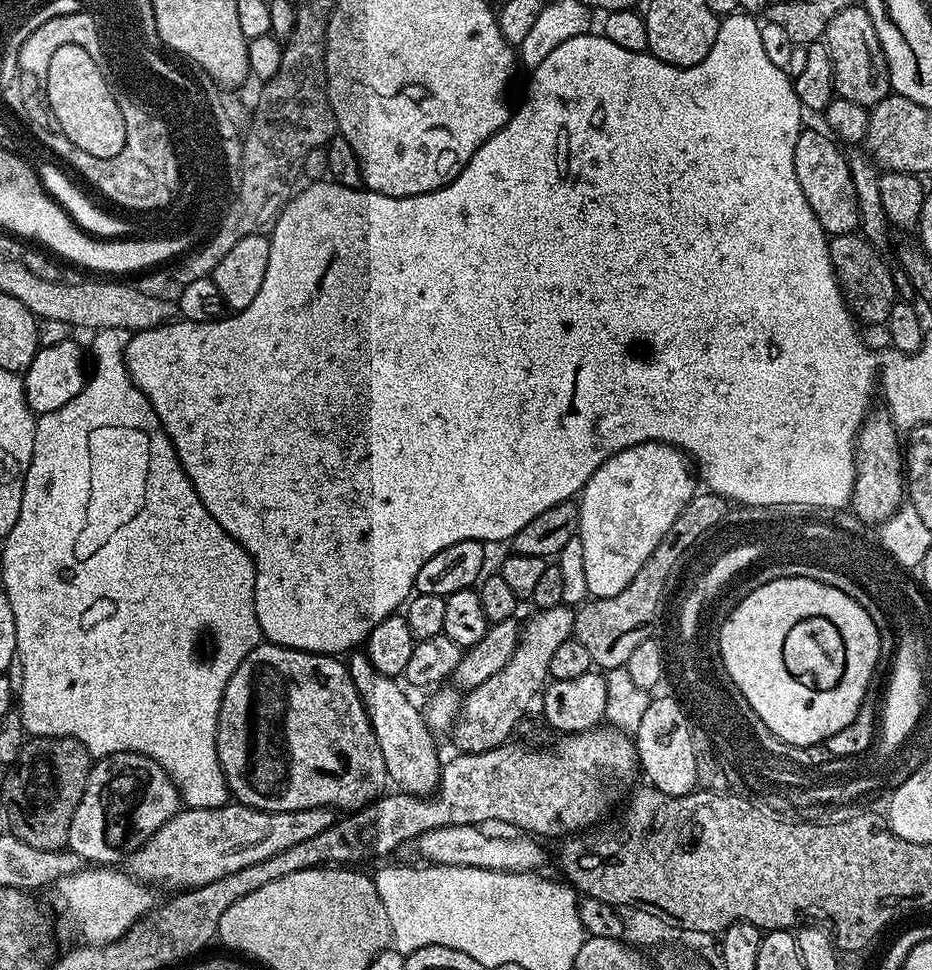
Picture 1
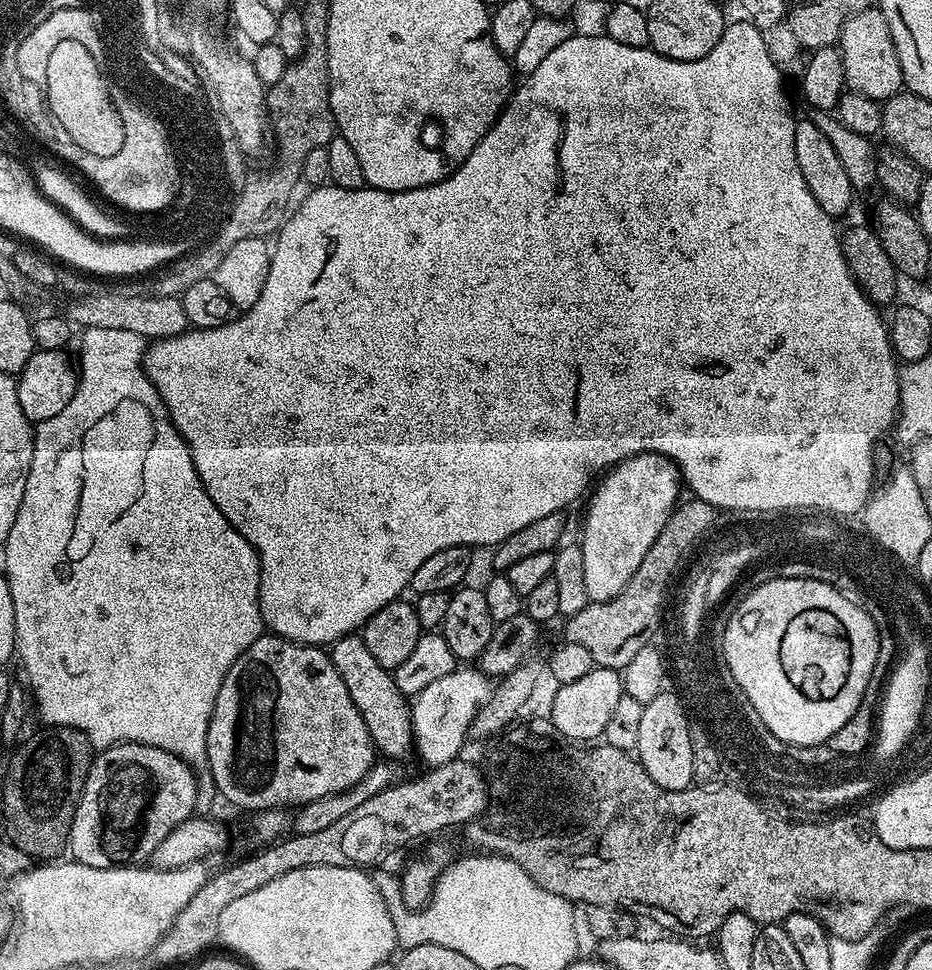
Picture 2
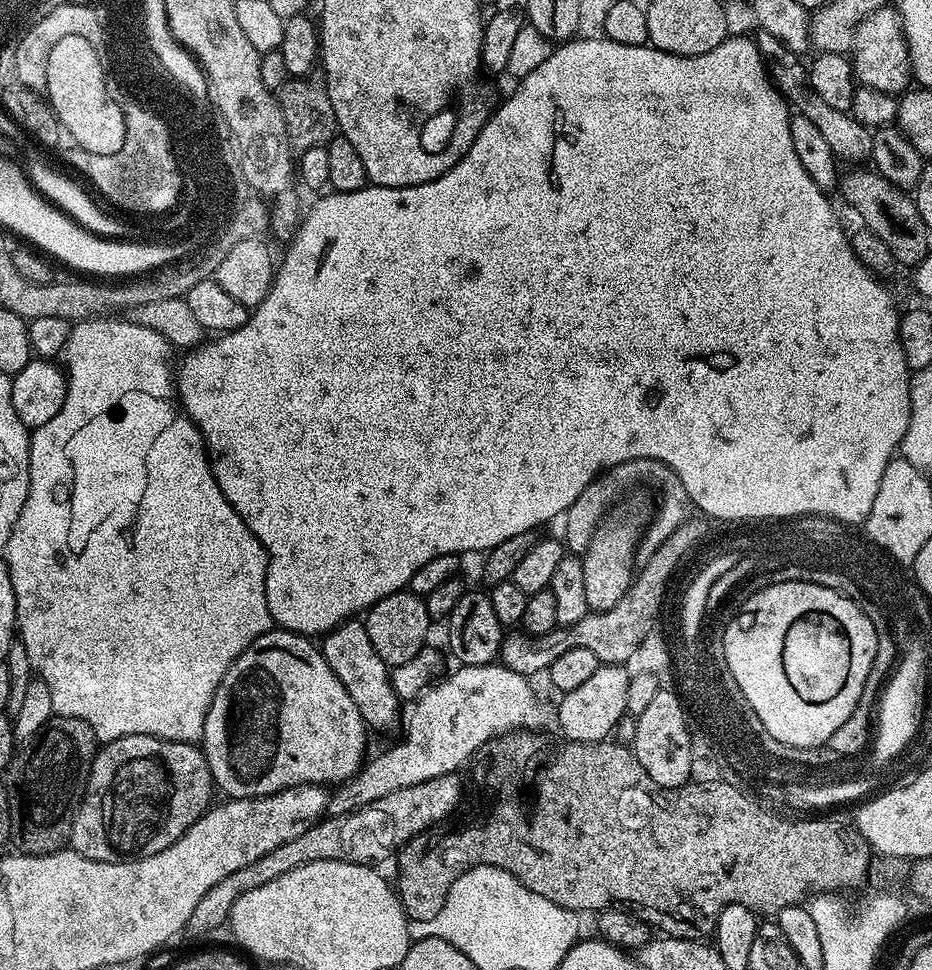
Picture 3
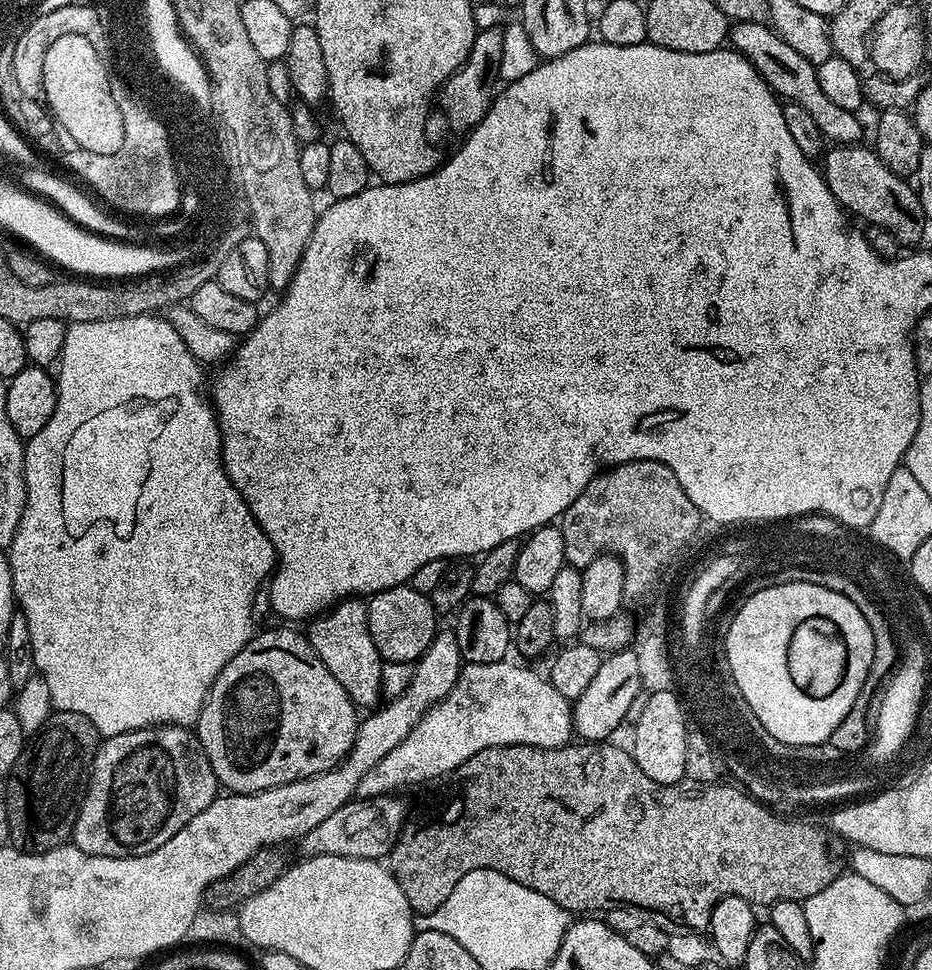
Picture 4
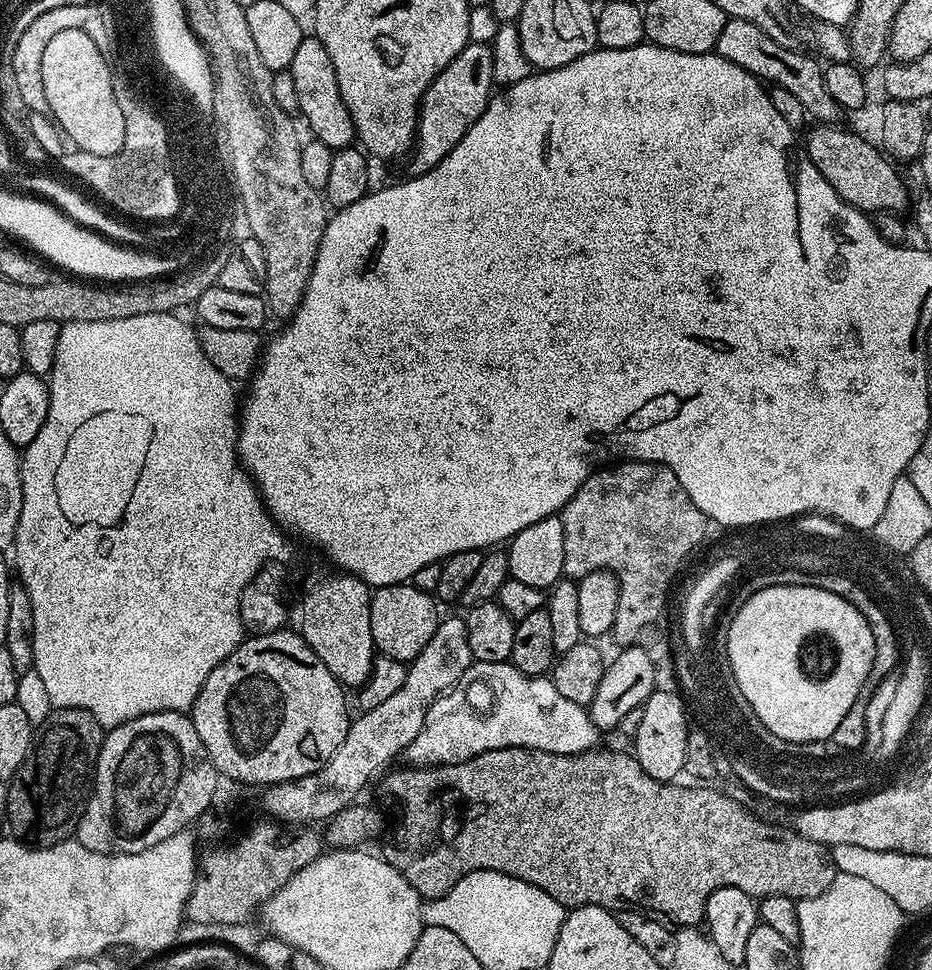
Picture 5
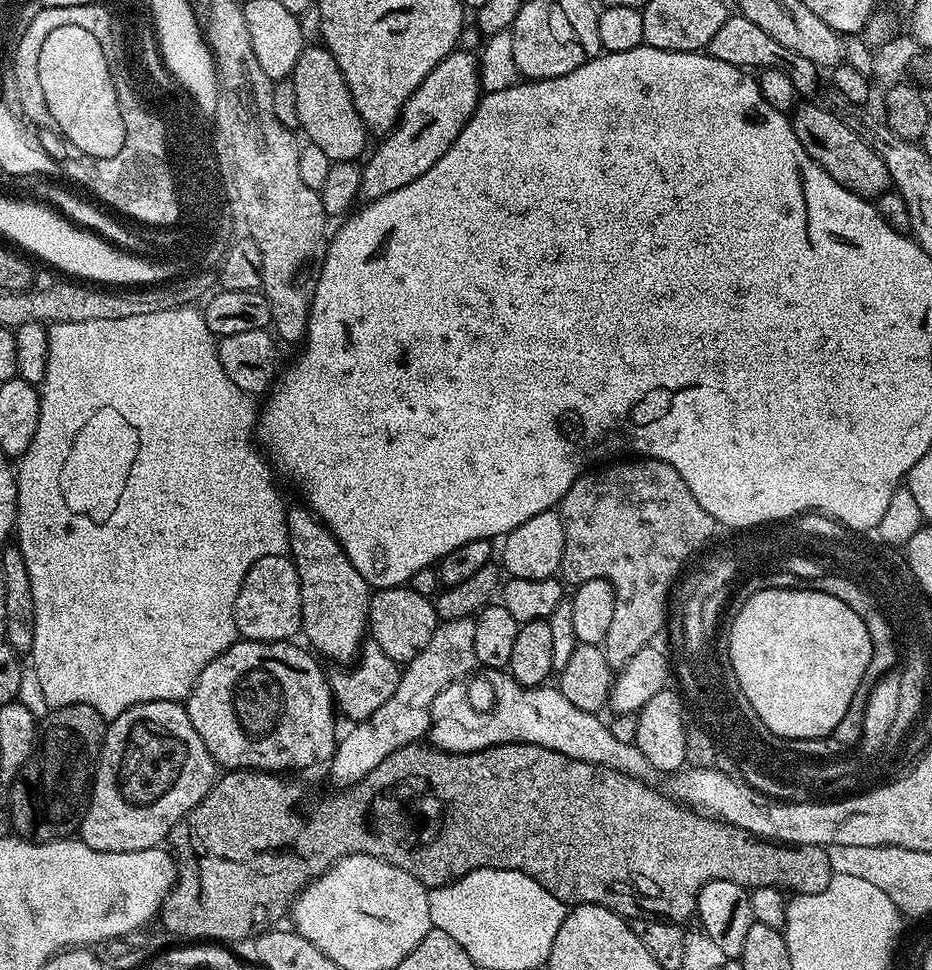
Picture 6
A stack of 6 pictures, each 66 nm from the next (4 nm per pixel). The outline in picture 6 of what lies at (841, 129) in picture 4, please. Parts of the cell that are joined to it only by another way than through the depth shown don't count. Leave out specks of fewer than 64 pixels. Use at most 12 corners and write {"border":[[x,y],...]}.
{"border":[[729,14],[707,55],[745,70],[777,68],[812,98],[821,69],[750,18]]}

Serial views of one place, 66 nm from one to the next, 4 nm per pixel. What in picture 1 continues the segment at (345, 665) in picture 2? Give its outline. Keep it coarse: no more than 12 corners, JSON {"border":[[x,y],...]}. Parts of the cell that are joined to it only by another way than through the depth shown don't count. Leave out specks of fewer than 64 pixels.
{"border":[[367,655],[346,667],[382,746],[389,781],[411,796],[440,785],[425,713]]}

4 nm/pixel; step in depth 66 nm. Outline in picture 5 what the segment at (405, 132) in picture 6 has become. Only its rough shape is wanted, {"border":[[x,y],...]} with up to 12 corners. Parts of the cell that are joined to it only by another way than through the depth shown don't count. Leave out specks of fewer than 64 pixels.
{"border":[[469,42],[430,82],[409,173],[429,172],[494,92],[491,43]]}

